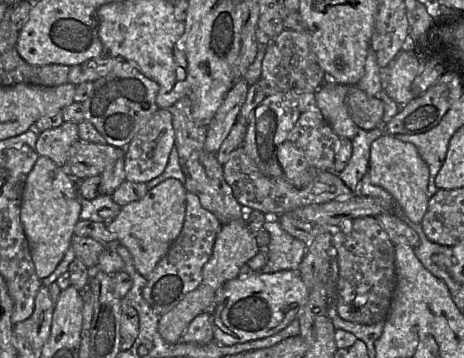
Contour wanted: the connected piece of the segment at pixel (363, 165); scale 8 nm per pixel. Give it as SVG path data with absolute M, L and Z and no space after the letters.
M382 126L372 130L359 129L356 136L351 139L352 155L345 168L338 173L338 176L353 193L368 170L371 143L383 133Z

